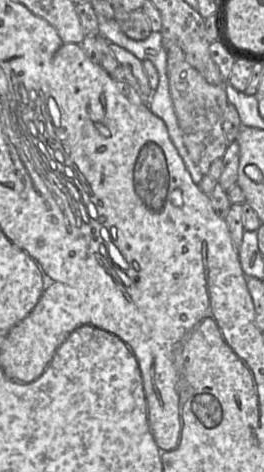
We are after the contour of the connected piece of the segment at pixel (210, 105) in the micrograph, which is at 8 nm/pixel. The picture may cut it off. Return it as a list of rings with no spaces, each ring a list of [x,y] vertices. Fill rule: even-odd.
[[[170,47],[166,52],[170,95],[182,133],[183,142],[194,163],[199,167],[203,175],[207,175],[212,162],[219,158],[222,159],[229,145],[223,131],[224,113],[229,103],[226,91],[224,86],[212,85],[207,82],[199,71],[186,61],[184,53],[179,47]]]

